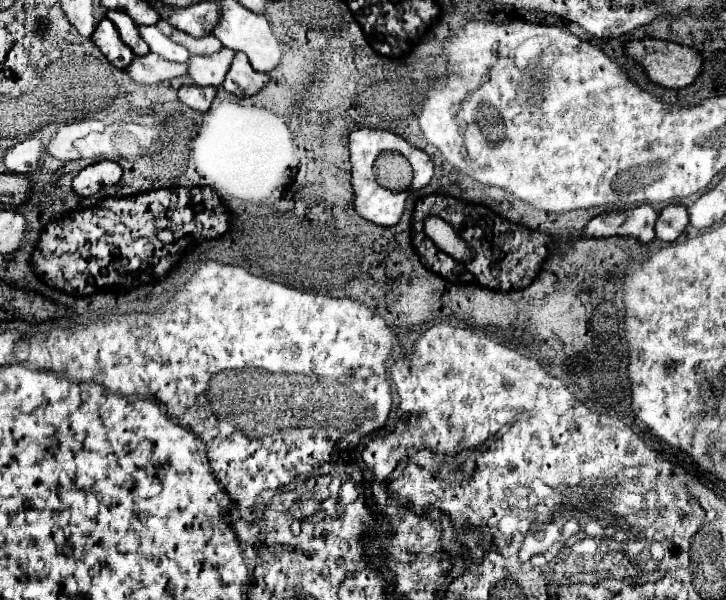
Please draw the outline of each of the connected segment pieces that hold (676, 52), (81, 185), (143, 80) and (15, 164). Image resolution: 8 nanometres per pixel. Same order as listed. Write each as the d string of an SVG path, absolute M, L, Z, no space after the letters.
M634 40L626 52L646 68L652 82L664 88L684 88L702 70L702 54L696 48L666 40Z
M102 160L102 162L90 164L74 178L74 192L80 196L90 196L98 192L102 186L116 184L120 176L122 176L122 168L116 162Z
M150 52L146 56L134 56L130 66L126 68L126 74L138 84L154 84L184 76L186 64L176 64Z
M30 138L10 148L2 162L6 170L12 174L26 174L32 172L32 168L36 168L40 152L42 152L42 142L38 138Z

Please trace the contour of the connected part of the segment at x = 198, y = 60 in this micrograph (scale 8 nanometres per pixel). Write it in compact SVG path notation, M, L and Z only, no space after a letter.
M222 48L220 52L210 56L190 56L188 76L198 86L222 86L232 58L234 58L234 52L230 48Z

